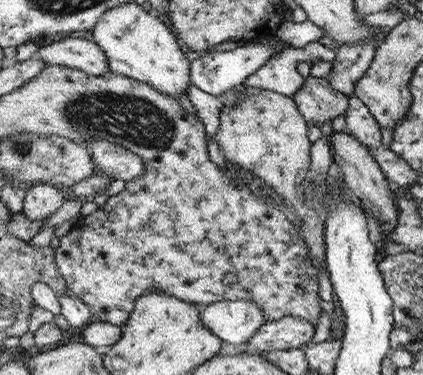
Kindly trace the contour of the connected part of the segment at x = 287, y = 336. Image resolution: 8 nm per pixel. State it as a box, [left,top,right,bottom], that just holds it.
[247,316,315,356]

